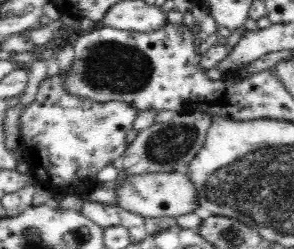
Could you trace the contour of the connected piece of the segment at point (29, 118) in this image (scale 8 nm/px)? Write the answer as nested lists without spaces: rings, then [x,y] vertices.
[[[67,42],[55,56],[59,72],[47,76],[40,83],[34,101],[20,110],[19,148],[34,185],[48,188],[54,196],[83,196],[96,182],[96,174],[124,154],[128,130],[133,128],[142,110],[121,100],[96,102],[68,93],[65,82],[69,81],[67,76],[75,61],[74,47]]]

